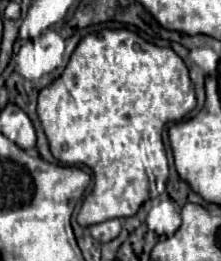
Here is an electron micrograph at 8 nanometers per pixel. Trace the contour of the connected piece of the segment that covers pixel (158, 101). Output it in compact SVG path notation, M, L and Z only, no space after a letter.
M125 28L93 32L77 44L63 74L39 92L37 114L49 140L51 154L63 164L85 164L95 174L95 188L91 196L85 198L77 216L79 226L133 216L147 198L155 198L165 190L169 164L162 142L163 129L167 122L185 118L195 104L189 70L171 48L145 42L139 34Z

